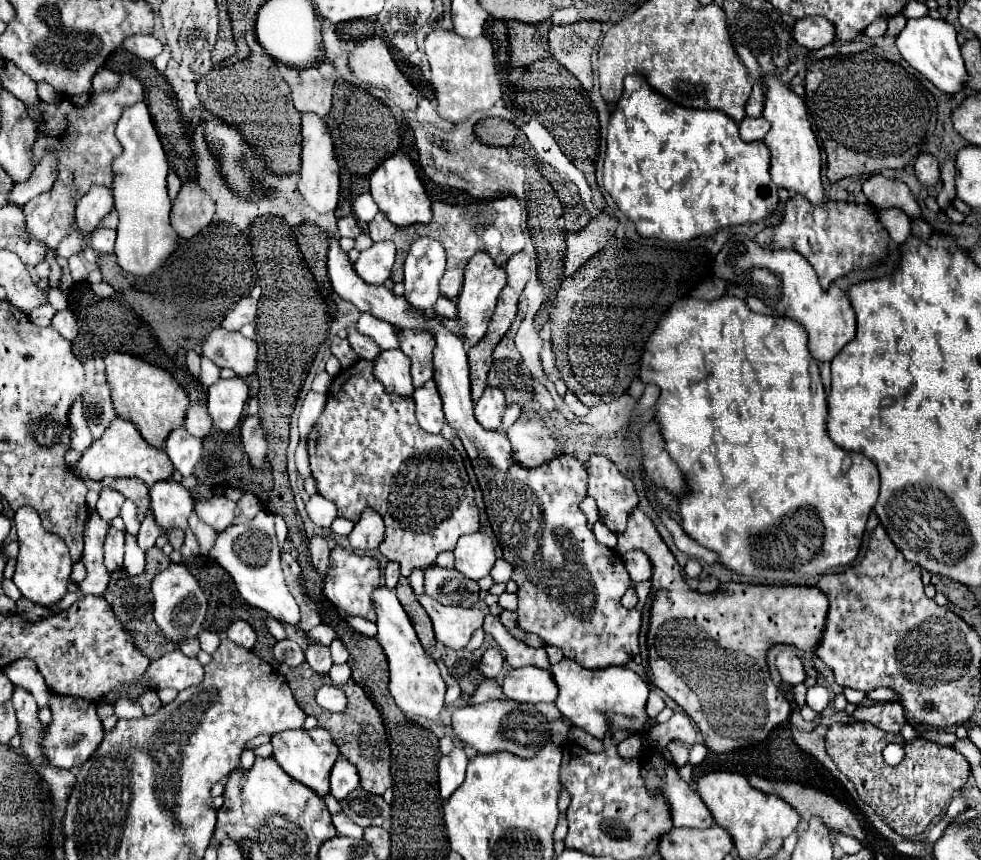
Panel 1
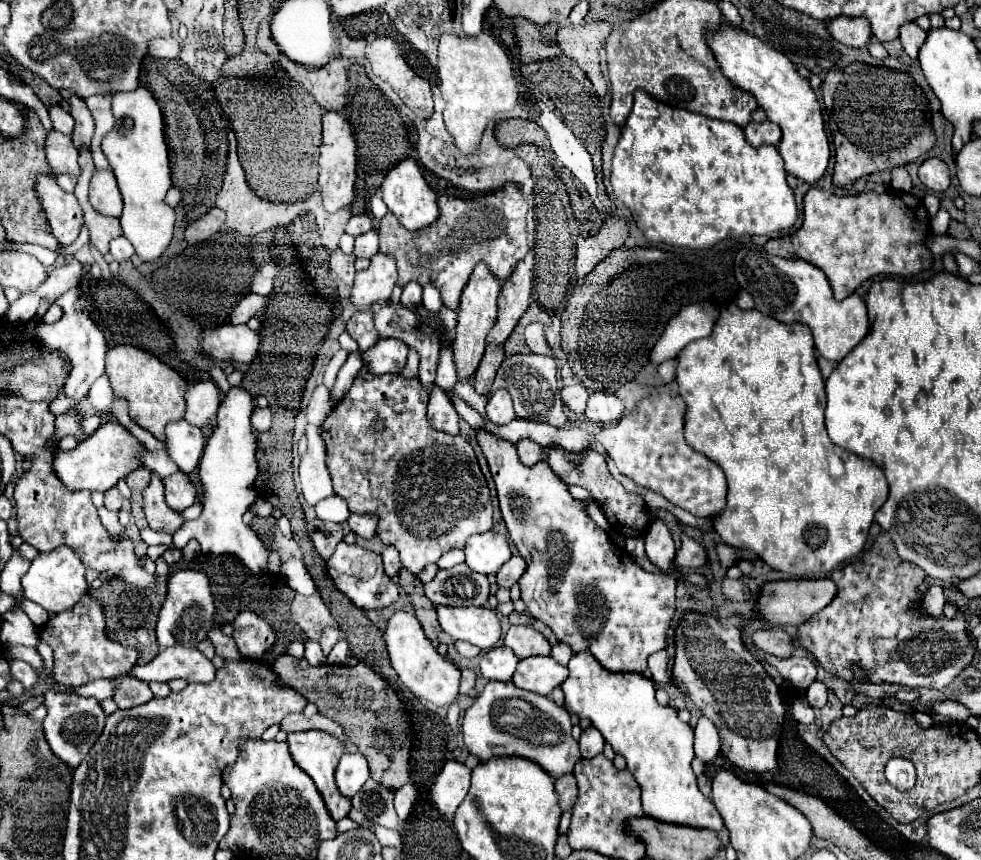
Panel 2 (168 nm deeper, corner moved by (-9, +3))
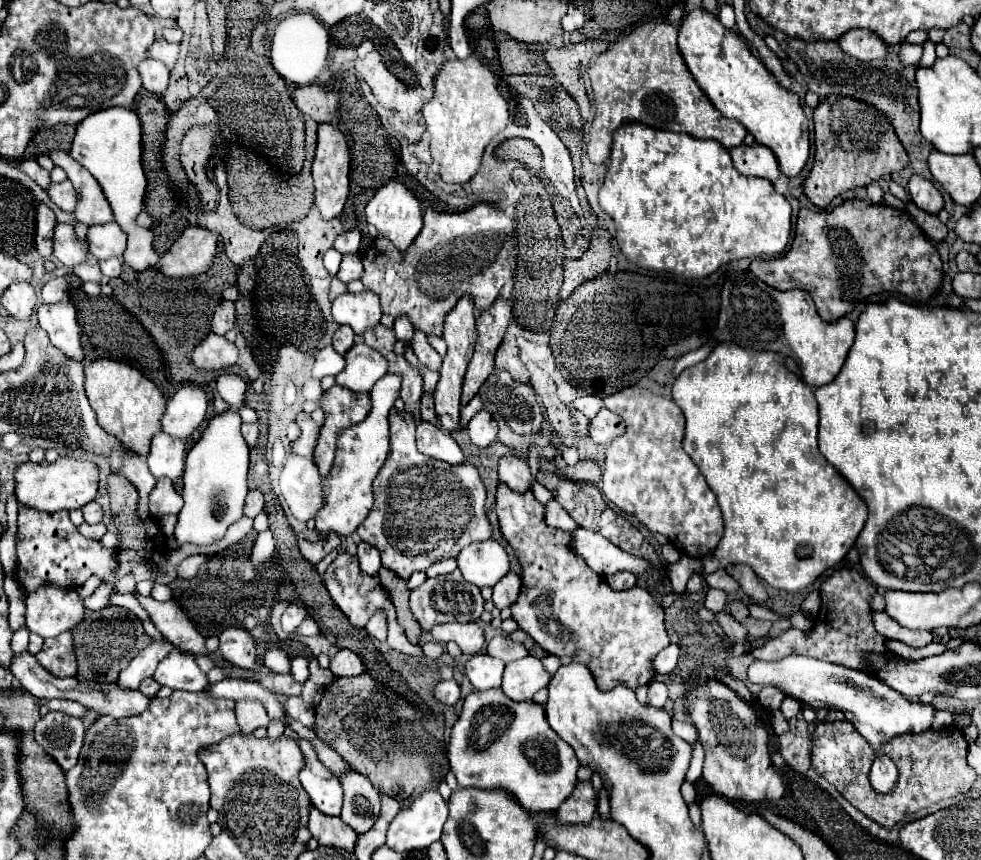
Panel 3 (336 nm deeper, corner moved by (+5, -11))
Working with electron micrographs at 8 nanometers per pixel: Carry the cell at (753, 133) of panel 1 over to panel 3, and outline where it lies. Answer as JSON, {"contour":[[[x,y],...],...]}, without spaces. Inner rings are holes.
{"contour":[[[754,142],[752,146],[746,146],[746,144],[734,146],[734,150],[730,150],[730,156],[732,156],[734,168],[744,176],[760,176],[772,182],[780,176],[778,160],[774,152],[758,142]]]}

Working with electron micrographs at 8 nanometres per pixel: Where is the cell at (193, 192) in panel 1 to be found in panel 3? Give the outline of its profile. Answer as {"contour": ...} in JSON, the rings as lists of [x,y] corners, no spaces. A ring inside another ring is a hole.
{"contour":[[[188,226],[172,248],[160,258],[158,270],[170,278],[196,276],[210,268],[218,236],[200,226]]]}

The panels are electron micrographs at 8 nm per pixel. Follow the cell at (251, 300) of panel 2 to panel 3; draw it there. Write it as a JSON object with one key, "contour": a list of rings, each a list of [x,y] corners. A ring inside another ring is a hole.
{"contour":[[[222,302],[214,316],[212,316],[212,332],[214,334],[226,334],[228,330],[234,328],[234,322],[236,322],[236,310],[234,310],[234,304],[232,302]]]}

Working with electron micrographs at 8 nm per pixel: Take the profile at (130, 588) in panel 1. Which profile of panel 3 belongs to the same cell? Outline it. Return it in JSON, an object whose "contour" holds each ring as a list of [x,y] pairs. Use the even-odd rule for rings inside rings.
{"contour":[[[106,606],[98,612],[86,610],[82,624],[76,624],[72,634],[80,668],[78,678],[90,678],[98,682],[118,680],[118,674],[126,668],[126,664],[130,664],[130,660],[150,642],[150,636],[144,632],[142,620],[130,610],[118,606]]]}

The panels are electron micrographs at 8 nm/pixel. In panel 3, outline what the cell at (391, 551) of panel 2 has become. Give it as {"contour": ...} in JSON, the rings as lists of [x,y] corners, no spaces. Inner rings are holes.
{"contour":[[[366,542],[358,544],[358,560],[360,560],[360,570],[368,576],[376,576],[378,568],[382,566],[380,564],[380,554],[376,552],[376,548],[366,544]]]}

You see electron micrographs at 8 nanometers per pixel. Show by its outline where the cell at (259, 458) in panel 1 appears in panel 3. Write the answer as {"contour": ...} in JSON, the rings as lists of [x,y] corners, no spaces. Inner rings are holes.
{"contour":[[[243,423],[242,424],[242,436],[245,441],[248,442],[249,447],[253,447],[256,444],[256,440],[259,438],[259,428],[257,423]]]}

